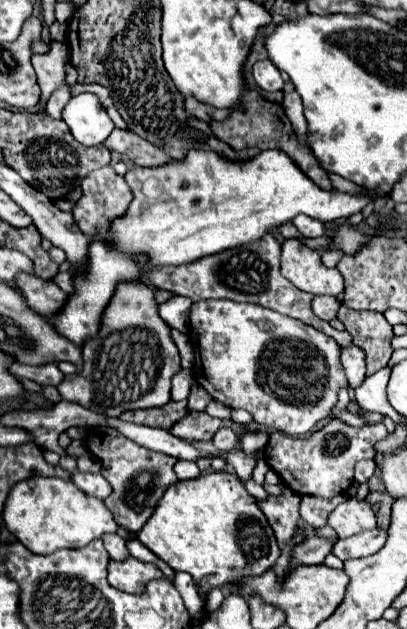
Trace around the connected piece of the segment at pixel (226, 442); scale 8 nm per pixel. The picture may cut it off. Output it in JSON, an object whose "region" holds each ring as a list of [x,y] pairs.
{"region":[[[222,428],[222,430],[218,430],[218,432],[216,432],[216,436],[212,438],[212,442],[214,442],[214,446],[216,446],[218,450],[228,452],[228,450],[236,448],[236,444],[238,444],[238,436],[236,436],[232,430]]]}

